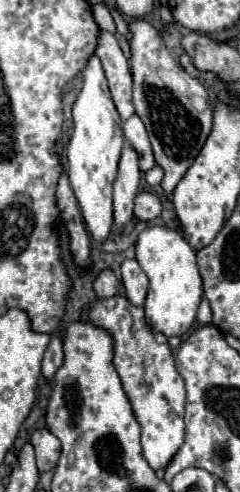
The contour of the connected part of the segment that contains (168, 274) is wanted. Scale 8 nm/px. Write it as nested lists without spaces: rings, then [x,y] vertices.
[[[156,225],[156,227],[150,227],[140,233],[138,243],[136,243],[136,261],[140,263],[140,267],[144,269],[144,273],[150,279],[150,289],[148,289],[148,297],[144,303],[146,321],[152,325],[150,329],[154,333],[164,333],[166,337],[182,337],[196,321],[196,311],[198,311],[198,305],[202,299],[202,277],[200,277],[198,265],[196,265],[196,251],[178,231]]]

